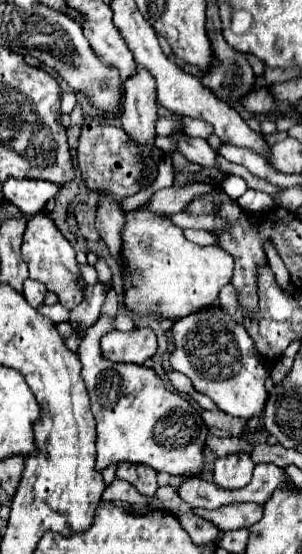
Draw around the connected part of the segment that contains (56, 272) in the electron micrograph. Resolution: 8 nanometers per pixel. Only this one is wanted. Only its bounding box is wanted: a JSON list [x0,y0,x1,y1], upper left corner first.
[21,211,85,309]

